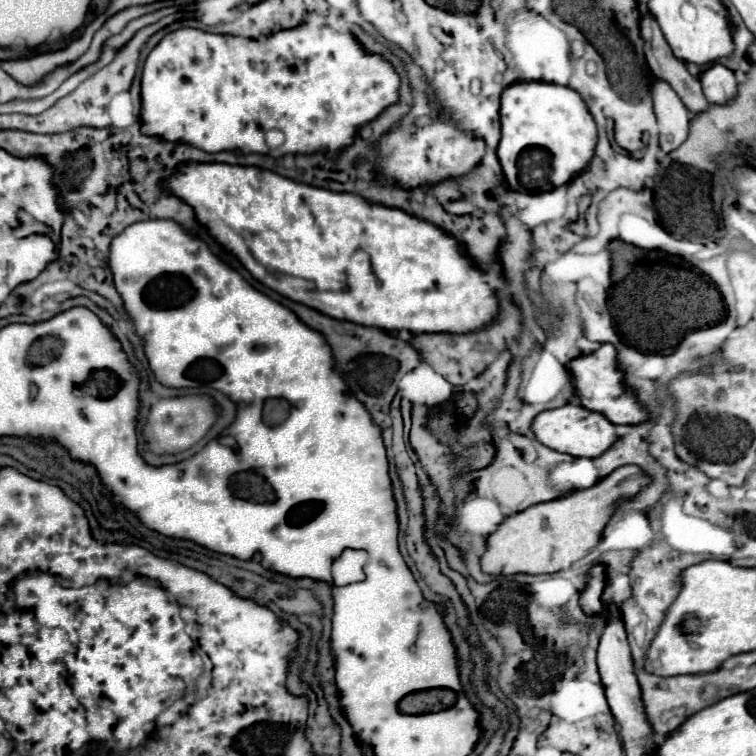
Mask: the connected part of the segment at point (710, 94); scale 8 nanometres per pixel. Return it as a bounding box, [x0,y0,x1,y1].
[700,63,738,105]

